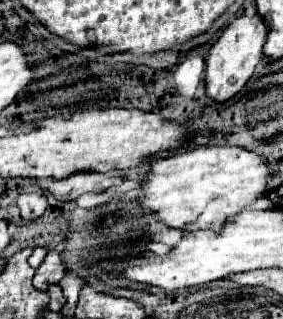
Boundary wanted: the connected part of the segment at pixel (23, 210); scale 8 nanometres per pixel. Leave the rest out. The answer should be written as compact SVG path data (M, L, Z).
M20 192L18 194L18 206L20 206L20 214L26 220L38 218L44 214L48 200L44 192Z

